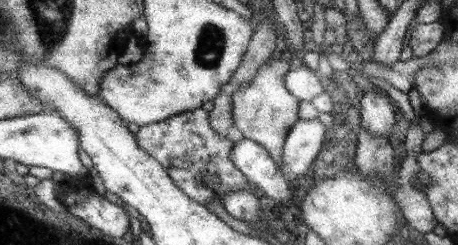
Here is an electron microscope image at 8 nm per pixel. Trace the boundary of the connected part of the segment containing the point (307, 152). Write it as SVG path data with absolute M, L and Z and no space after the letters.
M297 119L283 142L281 161L293 175L307 171L321 149L325 129L317 119Z

